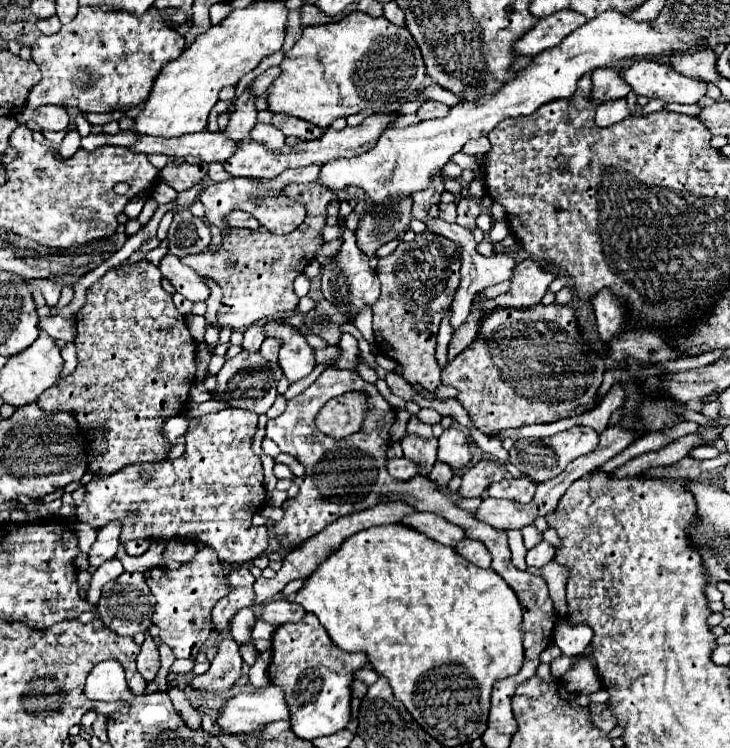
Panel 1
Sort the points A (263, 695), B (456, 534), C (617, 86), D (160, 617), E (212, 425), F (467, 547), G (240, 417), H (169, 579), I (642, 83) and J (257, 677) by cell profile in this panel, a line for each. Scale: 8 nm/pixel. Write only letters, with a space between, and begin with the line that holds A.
A
B
C
D H
E G
F
I
J

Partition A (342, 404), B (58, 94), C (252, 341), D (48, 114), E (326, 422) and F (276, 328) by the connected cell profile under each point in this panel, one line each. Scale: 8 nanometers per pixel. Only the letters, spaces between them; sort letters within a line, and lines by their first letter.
A E
B
C
D
F

